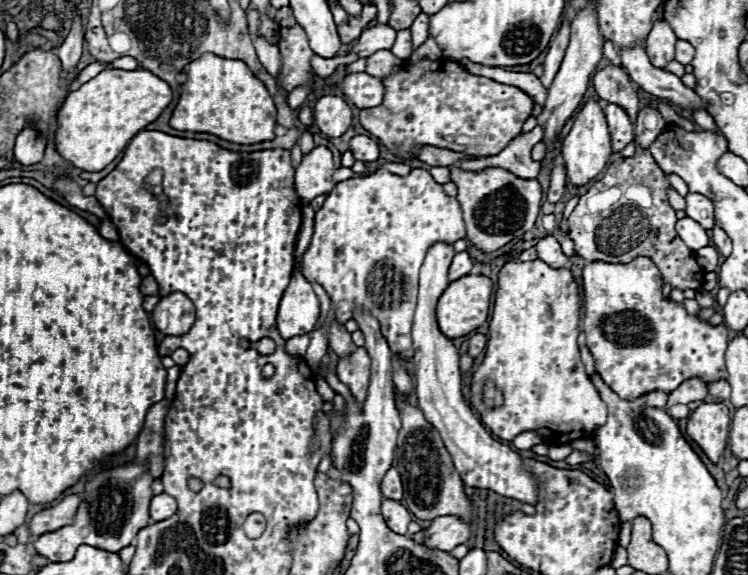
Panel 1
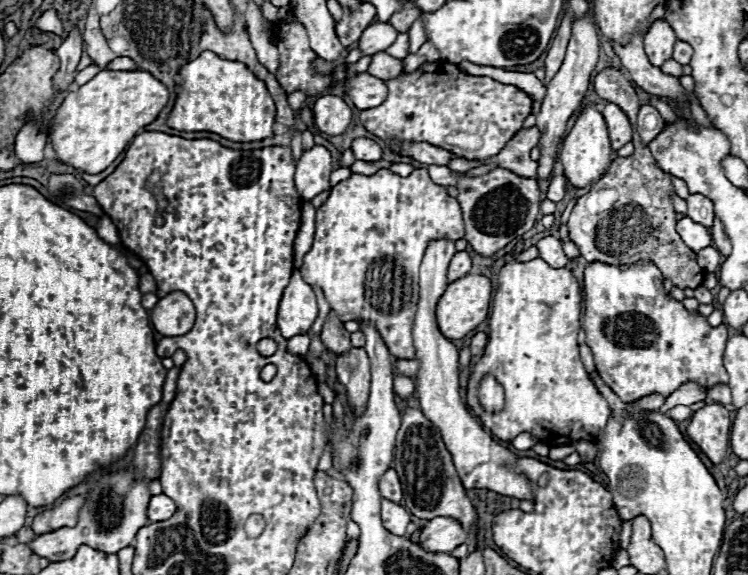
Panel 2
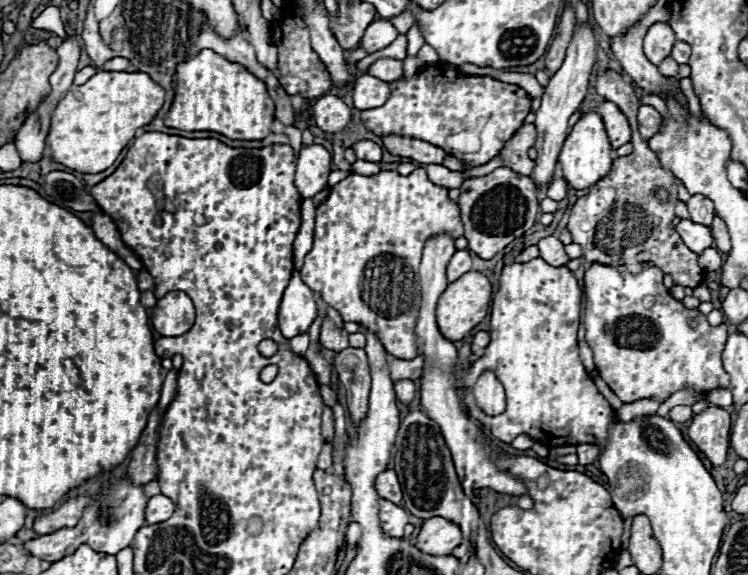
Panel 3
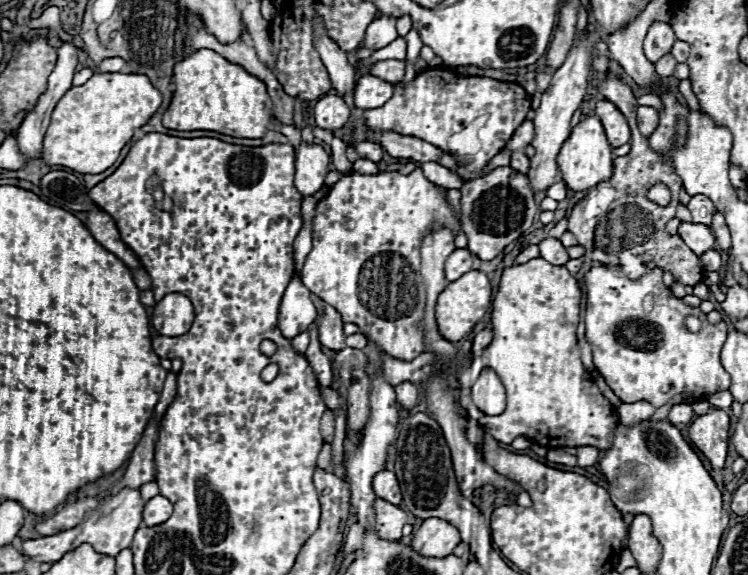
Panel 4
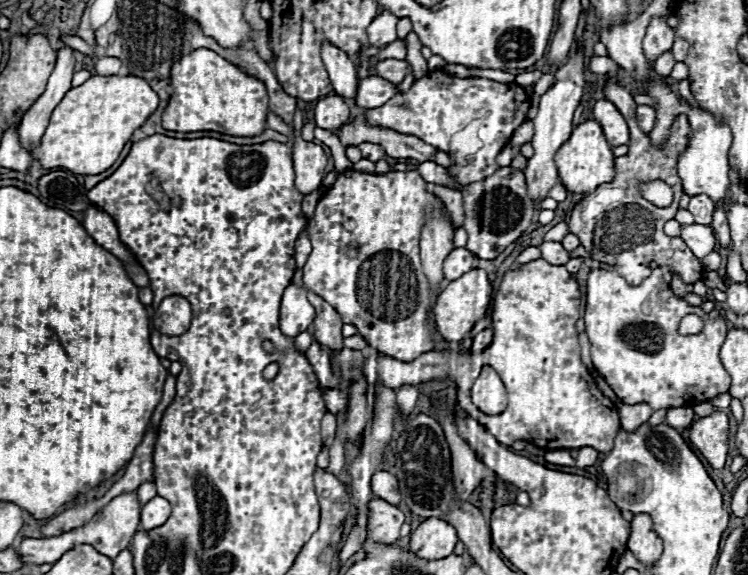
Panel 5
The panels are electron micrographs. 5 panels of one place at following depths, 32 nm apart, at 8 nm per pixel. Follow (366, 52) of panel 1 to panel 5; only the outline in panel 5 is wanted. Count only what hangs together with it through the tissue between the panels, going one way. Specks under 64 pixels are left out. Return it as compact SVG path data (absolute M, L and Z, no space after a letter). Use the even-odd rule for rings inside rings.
M382 12L378 14L370 28L368 28L368 44L370 46L386 46L390 42L396 40L396 24L398 24L398 16L394 16L392 12Z

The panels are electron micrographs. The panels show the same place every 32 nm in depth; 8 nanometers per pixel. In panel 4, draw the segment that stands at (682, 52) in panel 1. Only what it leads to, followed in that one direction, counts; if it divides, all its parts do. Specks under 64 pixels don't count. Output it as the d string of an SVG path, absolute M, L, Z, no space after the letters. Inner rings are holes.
M676 40L674 46L672 46L672 56L676 58L676 62L684 62L688 58L688 52L690 52L690 46L682 40Z

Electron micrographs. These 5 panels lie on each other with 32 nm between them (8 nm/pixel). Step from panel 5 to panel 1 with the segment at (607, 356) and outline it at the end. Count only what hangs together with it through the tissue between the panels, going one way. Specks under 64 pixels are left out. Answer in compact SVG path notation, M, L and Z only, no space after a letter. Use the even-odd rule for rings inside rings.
M636 258L630 264L590 262L584 268L584 322L586 346L596 360L596 372L624 400L634 400L650 392L670 394L682 382L700 378L704 384L726 380L724 352L728 346L728 328L710 326L698 316L690 316L682 304L662 294L662 276L650 258Z

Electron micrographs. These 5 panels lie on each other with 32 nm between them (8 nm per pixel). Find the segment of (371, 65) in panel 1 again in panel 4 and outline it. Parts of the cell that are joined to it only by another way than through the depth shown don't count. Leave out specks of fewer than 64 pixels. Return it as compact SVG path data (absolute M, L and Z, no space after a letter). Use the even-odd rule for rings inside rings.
M380 60L372 66L370 74L386 80L386 82L402 82L404 78L404 72L406 72L406 62L404 60Z

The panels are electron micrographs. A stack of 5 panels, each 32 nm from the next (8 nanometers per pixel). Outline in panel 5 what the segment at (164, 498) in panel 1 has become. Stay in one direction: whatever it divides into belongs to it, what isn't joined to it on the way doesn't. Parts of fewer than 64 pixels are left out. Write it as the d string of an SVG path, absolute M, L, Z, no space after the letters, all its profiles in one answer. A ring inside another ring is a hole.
M160 496L152 498L152 500L142 508L142 512L140 512L140 526L142 526L142 530L150 530L150 528L162 526L162 524L168 520L170 512L172 512L172 508L170 508L168 500L164 500L164 498L160 498Z

